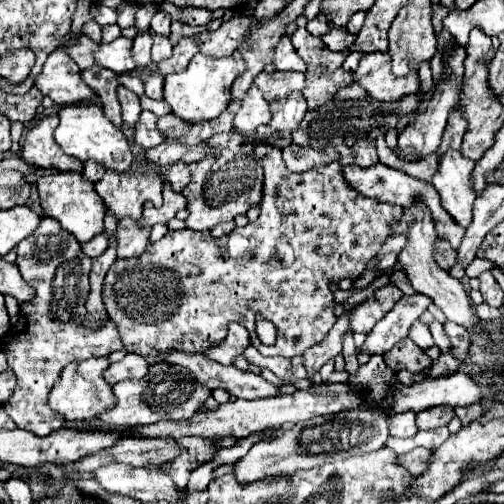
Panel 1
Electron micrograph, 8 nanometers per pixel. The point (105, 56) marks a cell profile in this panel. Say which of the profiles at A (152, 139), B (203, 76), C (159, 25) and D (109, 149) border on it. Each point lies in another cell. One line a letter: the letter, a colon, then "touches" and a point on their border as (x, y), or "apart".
A: apart
B: apart
C: apart
D: apart

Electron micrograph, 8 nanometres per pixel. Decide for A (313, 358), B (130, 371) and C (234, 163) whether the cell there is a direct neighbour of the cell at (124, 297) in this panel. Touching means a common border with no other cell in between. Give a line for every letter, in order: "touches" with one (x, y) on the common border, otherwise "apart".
A: touches (322, 339)
B: touches (137, 353)
C: touches (263, 171)

